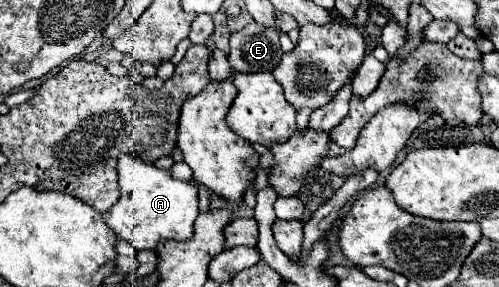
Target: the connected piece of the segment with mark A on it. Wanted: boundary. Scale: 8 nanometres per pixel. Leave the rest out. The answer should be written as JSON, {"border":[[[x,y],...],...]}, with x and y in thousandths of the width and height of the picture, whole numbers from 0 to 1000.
{"border":[[[248,537],[236,557],[236,655],[240,697],[224,718],[212,746],[212,780],[248,836],[257,836],[277,878],[281,871],[309,871],[321,836],[349,829],[349,836],[377,836],[389,822],[389,767],[397,753],[397,641],[393,634],[365,634],[353,627],[341,592],[321,592],[305,564],[289,564],[277,544]]]}

